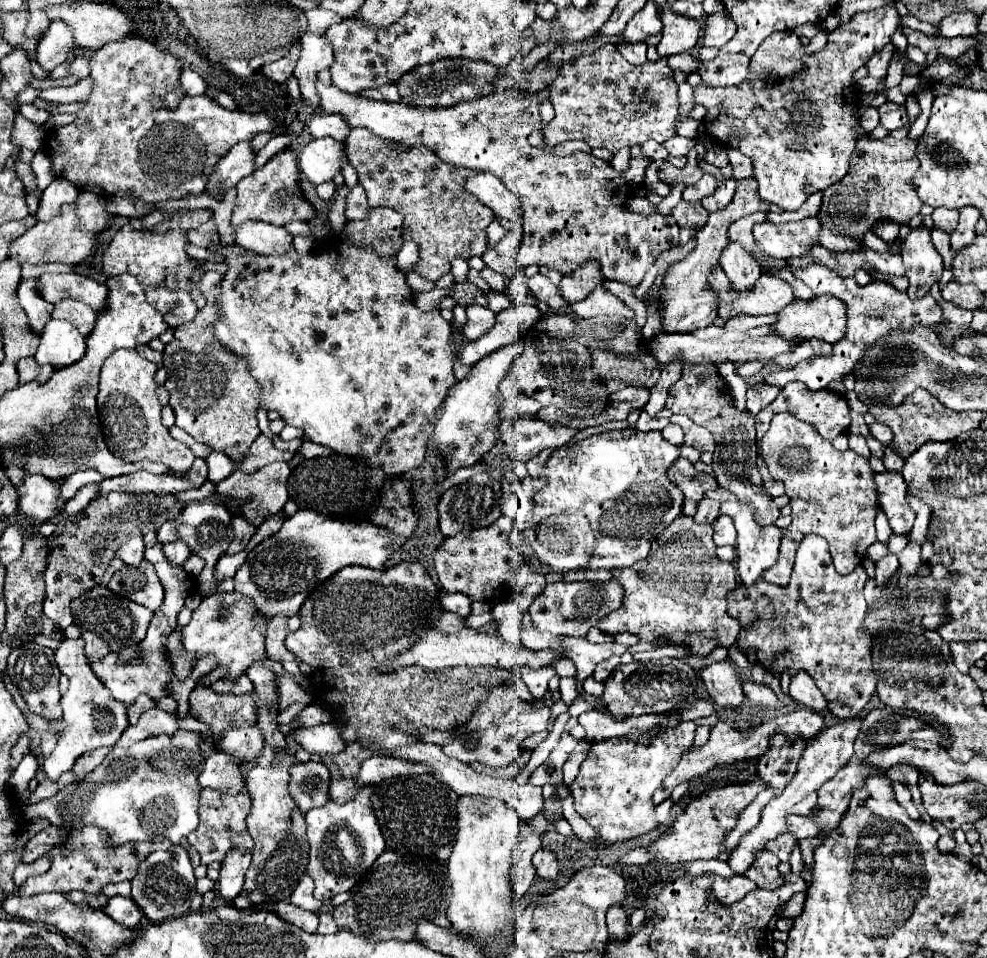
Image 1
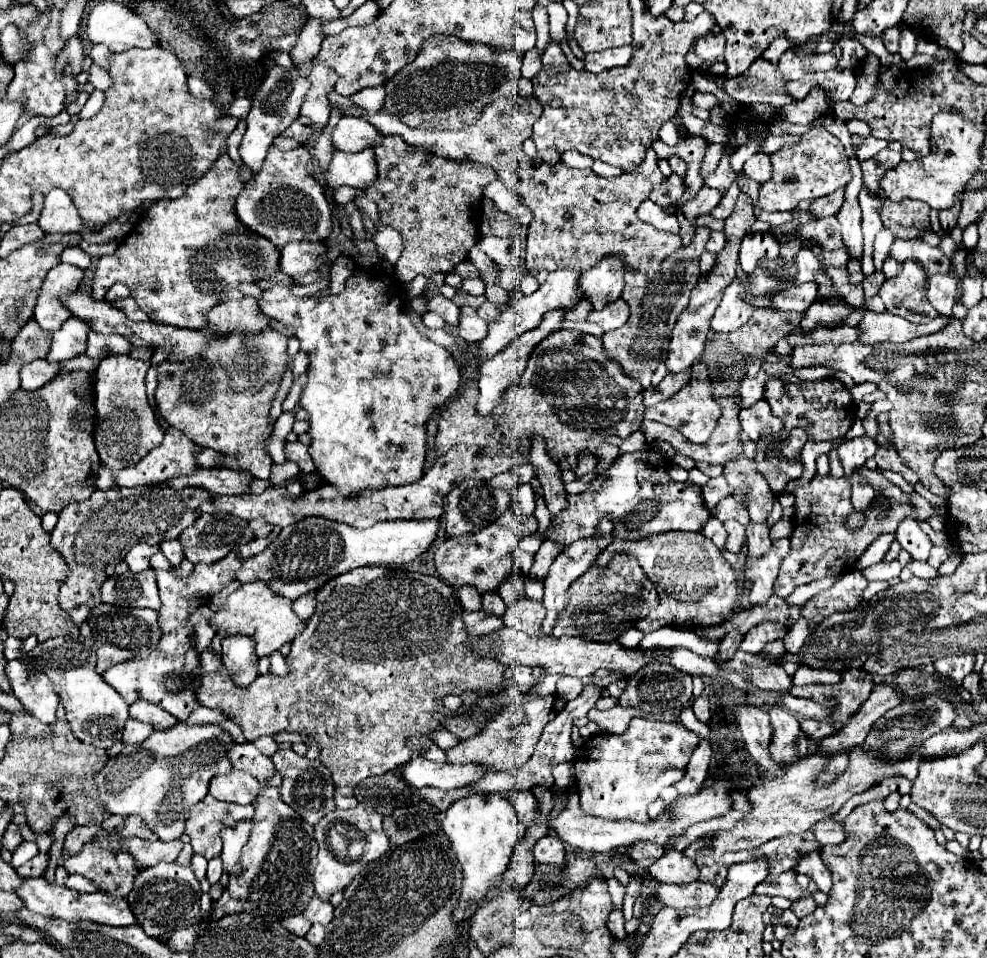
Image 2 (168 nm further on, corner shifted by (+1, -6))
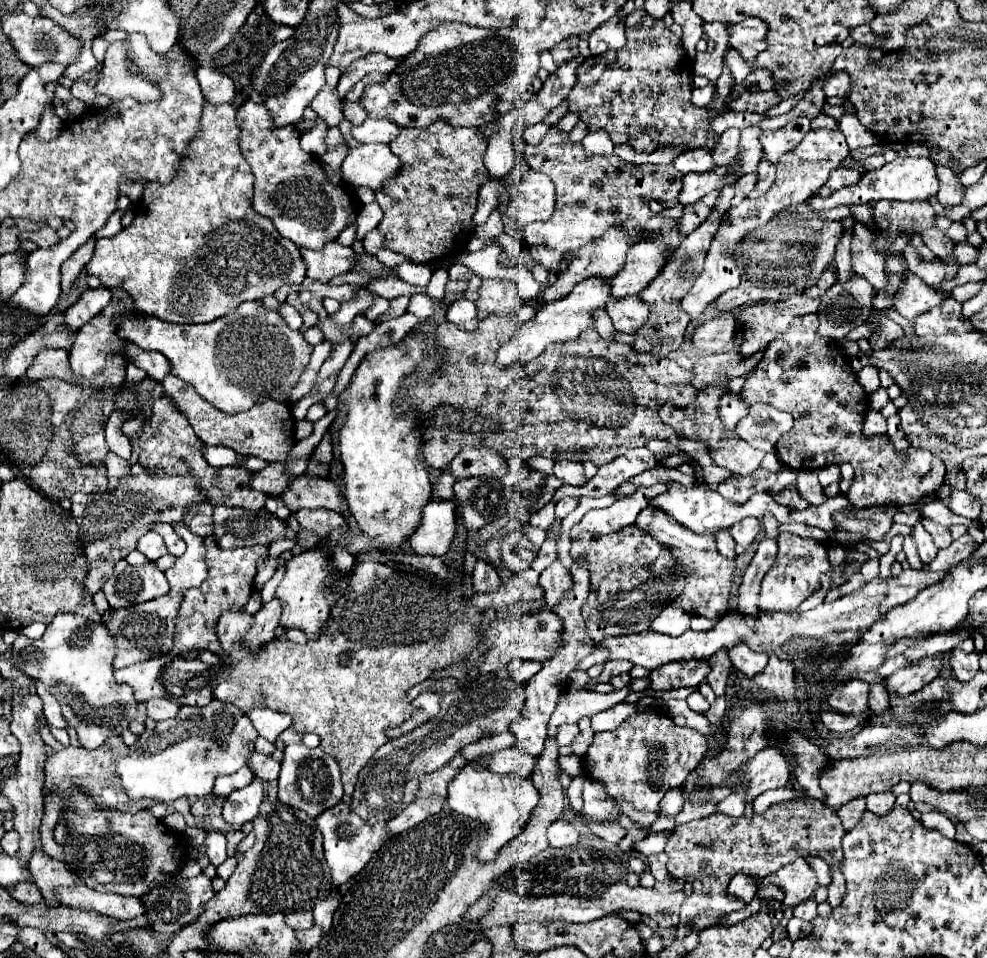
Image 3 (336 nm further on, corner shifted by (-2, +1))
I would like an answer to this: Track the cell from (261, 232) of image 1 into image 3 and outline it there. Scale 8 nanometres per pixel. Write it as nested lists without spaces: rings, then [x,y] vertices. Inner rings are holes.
[[[336,240],[328,242],[320,252],[304,248],[302,256],[306,262],[306,276],[320,282],[330,282],[334,276],[346,274],[356,268],[354,250],[338,244]]]

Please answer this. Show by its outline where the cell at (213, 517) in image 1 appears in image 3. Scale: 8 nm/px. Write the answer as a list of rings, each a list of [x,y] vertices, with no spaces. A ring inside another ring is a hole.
[[[214,508],[214,538],[220,548],[238,548],[264,544],[286,538],[288,524],[270,514],[268,510],[246,508]]]

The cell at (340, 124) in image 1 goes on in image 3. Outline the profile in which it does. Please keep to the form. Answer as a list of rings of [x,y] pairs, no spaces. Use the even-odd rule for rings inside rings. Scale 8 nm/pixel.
[[[368,118],[362,126],[354,126],[352,128],[352,136],[358,142],[384,142],[390,144],[398,134],[400,134],[400,126],[396,126],[394,122],[380,118],[380,120],[372,120]]]

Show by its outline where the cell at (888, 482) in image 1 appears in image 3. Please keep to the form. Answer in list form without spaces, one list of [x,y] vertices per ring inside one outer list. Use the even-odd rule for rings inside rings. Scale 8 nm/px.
[[[920,522],[914,526],[912,536],[914,536],[916,544],[918,544],[920,560],[922,560],[924,564],[930,564],[930,562],[936,558],[936,554],[938,554],[938,548],[936,548],[936,544],[932,542],[932,536],[924,530],[924,526],[922,526]]]

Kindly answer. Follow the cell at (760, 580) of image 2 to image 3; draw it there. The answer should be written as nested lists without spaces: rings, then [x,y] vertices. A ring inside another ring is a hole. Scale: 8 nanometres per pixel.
[[[782,532],[778,536],[778,556],[770,572],[762,580],[760,590],[760,610],[784,610],[784,612],[798,612],[800,604],[820,590],[820,576],[830,570],[828,550],[824,544],[816,540],[804,540],[796,534]]]

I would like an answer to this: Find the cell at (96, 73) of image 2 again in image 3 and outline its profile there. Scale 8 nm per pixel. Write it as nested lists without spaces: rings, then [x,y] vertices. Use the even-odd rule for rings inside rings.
[[[128,42],[110,44],[106,58],[102,62],[104,78],[96,84],[96,92],[112,100],[124,100],[124,98],[134,98],[138,102],[160,100],[162,94],[154,82],[128,70],[128,62],[130,62],[128,52],[130,52]]]

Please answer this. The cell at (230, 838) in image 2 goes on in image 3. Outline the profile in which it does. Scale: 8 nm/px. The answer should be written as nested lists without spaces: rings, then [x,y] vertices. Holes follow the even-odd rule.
[[[254,778],[244,790],[236,790],[226,798],[222,816],[228,824],[242,826],[256,818],[262,800],[264,800],[264,782],[260,778]]]

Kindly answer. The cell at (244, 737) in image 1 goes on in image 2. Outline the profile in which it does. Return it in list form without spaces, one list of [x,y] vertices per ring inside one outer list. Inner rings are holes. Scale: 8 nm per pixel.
[[[235,743],[229,749],[229,761],[233,767],[251,773],[259,781],[267,781],[275,775],[273,763],[253,743]]]

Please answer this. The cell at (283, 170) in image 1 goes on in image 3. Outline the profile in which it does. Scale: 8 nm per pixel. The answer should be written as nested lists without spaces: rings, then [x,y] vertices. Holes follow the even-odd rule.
[[[246,100],[236,116],[240,122],[240,152],[254,174],[254,210],[268,216],[276,230],[300,248],[322,250],[324,244],[336,240],[356,220],[358,206],[350,188],[328,182],[318,158],[300,148],[296,128],[280,126],[280,130],[272,130],[272,118],[264,104]]]

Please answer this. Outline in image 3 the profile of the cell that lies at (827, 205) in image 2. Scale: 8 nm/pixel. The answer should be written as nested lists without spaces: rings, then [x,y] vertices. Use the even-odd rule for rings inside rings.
[[[854,168],[834,170],[834,172],[830,174],[828,182],[826,182],[816,194],[818,194],[818,196],[828,196],[828,194],[832,194],[836,188],[844,188],[844,186],[848,186],[848,184],[854,184],[854,182],[858,182],[860,178],[862,178],[862,174],[860,174],[858,170],[854,170]]]

